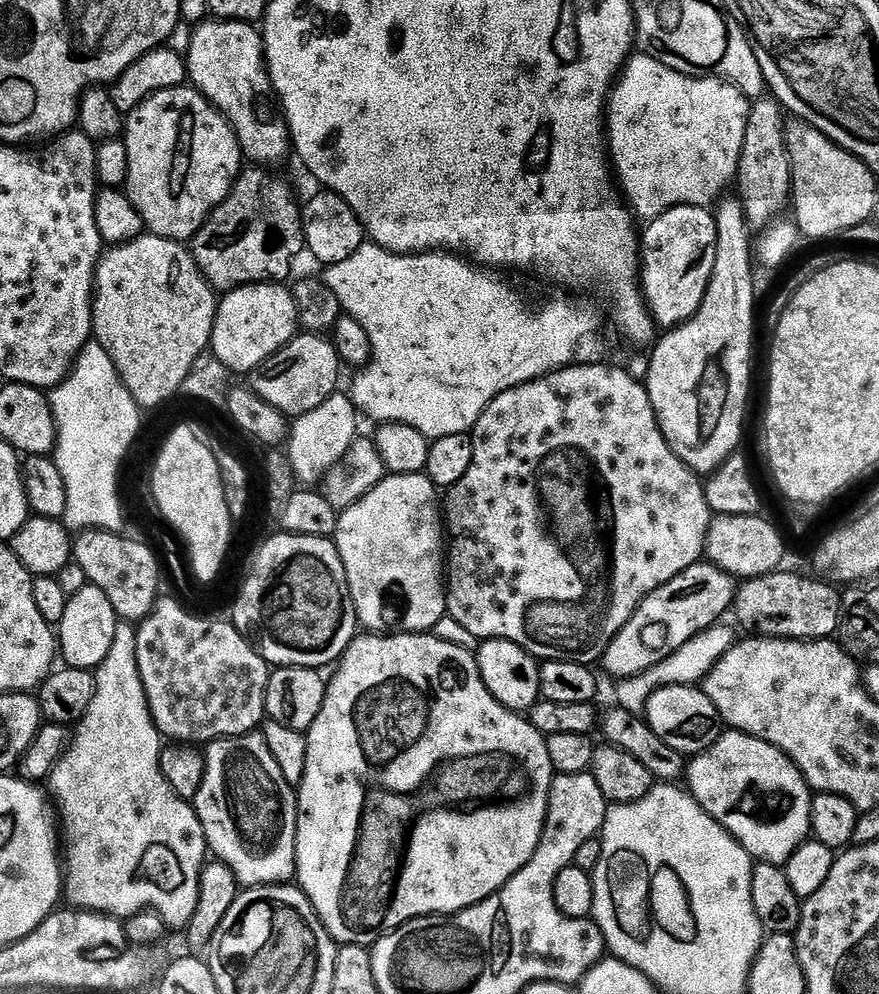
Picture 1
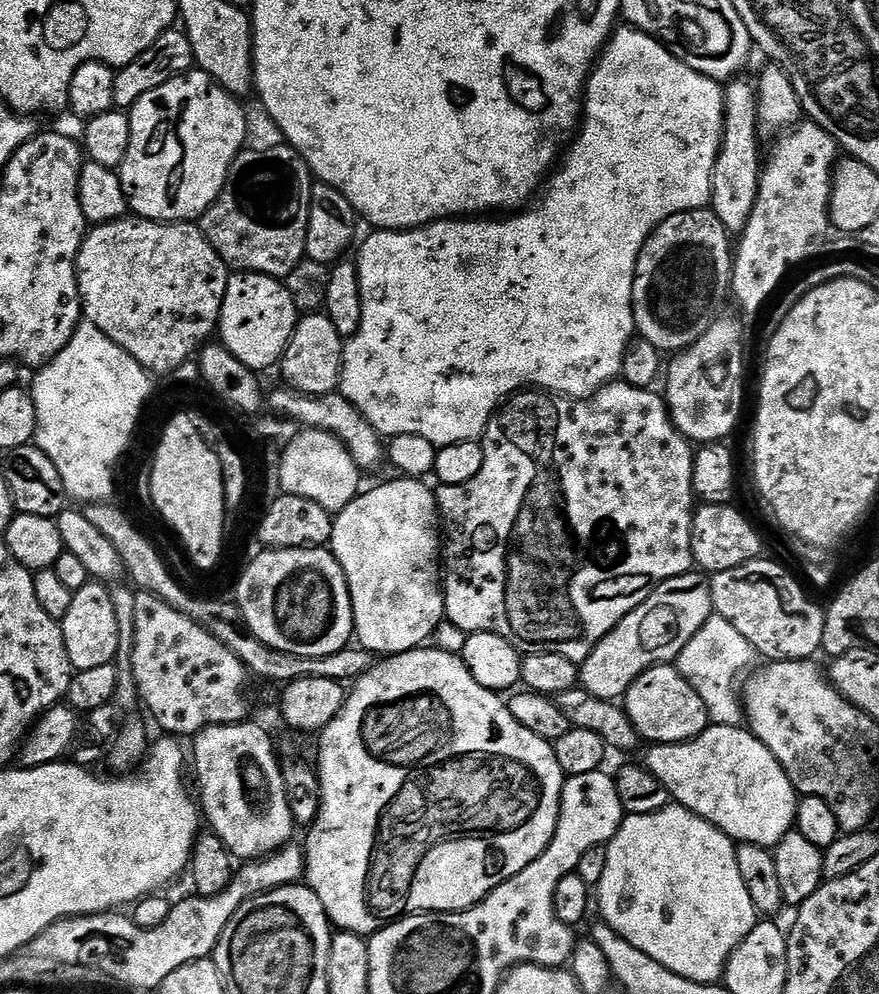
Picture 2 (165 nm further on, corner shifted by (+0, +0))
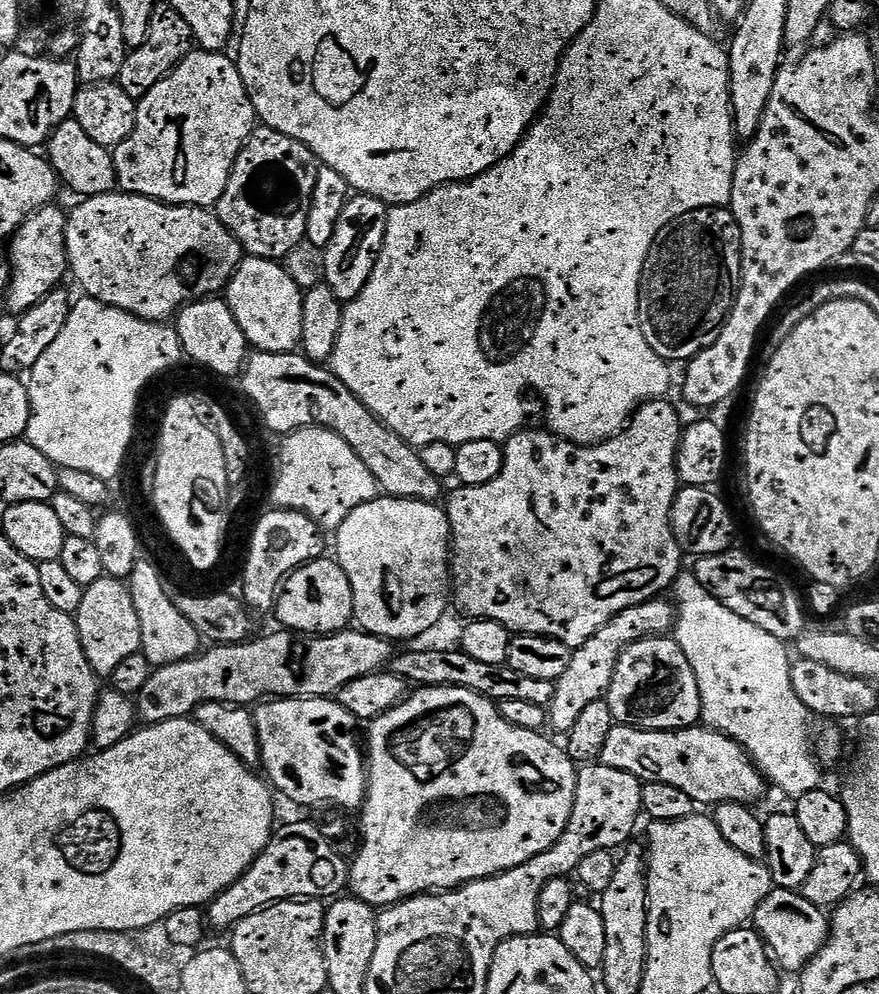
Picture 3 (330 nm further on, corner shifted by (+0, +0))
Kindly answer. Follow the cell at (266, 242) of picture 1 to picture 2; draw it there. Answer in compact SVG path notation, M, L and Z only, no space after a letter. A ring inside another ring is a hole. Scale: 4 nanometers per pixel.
M279 143L273 148L249 147L240 151L228 171L228 180L219 198L202 217L204 236L218 250L229 269L286 278L306 259L306 230L310 222L314 177L308 163L291 144Z

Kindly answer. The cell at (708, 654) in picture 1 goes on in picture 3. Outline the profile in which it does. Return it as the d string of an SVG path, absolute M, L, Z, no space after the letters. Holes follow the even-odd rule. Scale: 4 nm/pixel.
M681 571L676 577L674 593L678 605L674 625L674 639L682 646L682 654L686 654L690 667L694 670L694 678L698 678L700 691L700 720L714 732L728 736L743 746L752 761L759 768L765 781L772 784L789 798L802 794L810 794L821 787L821 765L816 759L813 741L808 741L808 720L810 713L806 706L794 694L794 686L790 682L790 670L793 657L788 656L789 645L785 641L774 638L774 634L766 634L766 630L758 630L754 622L746 622L746 618L738 618L734 610L726 610L718 598L691 571Z

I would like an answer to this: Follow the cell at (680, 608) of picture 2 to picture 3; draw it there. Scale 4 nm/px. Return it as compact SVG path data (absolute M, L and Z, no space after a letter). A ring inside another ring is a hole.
M664 598L648 600L638 606L630 606L630 610L622 610L594 638L590 638L580 648L573 651L570 666L566 666L566 674L555 681L556 693L546 709L547 727L560 734L568 733L575 720L582 715L582 710L590 706L590 702L598 702L608 695L608 687L614 678L614 670L618 666L618 658L628 647L639 640L649 640L651 636L668 636L673 631L677 609L664 601Z

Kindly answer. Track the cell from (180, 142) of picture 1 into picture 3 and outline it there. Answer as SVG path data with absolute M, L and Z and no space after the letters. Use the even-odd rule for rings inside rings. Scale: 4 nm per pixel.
M193 50L179 66L166 78L162 78L162 82L158 82L158 86L154 86L154 90L150 90L150 94L146 94L136 106L136 125L130 134L130 138L126 138L126 142L122 142L112 152L112 161L116 167L116 182L123 191L130 192L134 196L145 196L151 200L161 200L164 204L188 204L192 208L211 209L222 198L222 194L226 190L226 182L232 173L234 162L238 158L238 154L243 150L245 144L248 143L253 128L257 127L258 117L250 94L246 90L246 86L242 82L242 74L238 67L237 61L228 57L224 52L206 52L203 50Z

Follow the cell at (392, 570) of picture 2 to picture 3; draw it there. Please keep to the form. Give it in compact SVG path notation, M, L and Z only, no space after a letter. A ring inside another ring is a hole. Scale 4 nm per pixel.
M381 495L379 498L372 499L353 510L339 528L335 529L334 536L336 536L335 559L338 561L341 570L346 574L346 578L350 578L350 586L354 594L352 610L355 623L371 636L381 636L383 640L393 642L399 642L399 640L409 642L416 635L422 634L424 630L429 630L430 626L433 626L434 622L441 618L443 612L450 607L450 541L452 528L448 525L447 511L439 503L426 500L400 500L397 496Z

